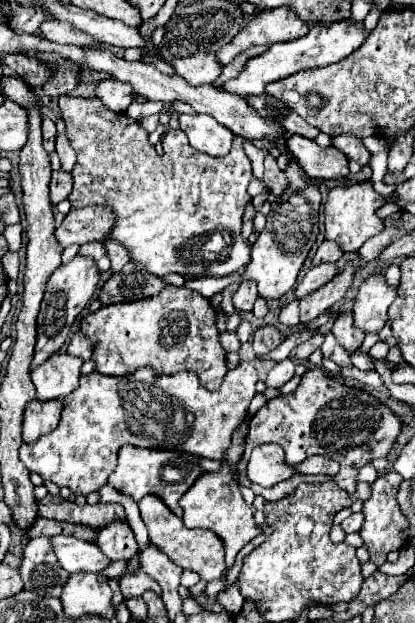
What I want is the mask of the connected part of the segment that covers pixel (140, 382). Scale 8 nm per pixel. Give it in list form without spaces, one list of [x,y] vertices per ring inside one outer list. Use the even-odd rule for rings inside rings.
[[[241,361],[235,369],[227,371],[223,387],[219,391],[207,391],[193,371],[181,371],[175,375],[155,375],[149,367],[137,369],[129,377],[107,377],[97,371],[81,375],[79,387],[63,399],[61,421],[55,431],[41,437],[37,443],[23,443],[19,449],[19,459],[29,471],[39,473],[45,481],[53,481],[59,487],[69,487],[75,495],[89,495],[107,483],[115,463],[117,451],[123,445],[147,447],[147,449],[171,449],[185,451],[191,455],[201,455],[207,459],[221,461],[227,447],[231,445],[231,435],[241,419],[247,415],[247,407],[255,395],[257,371],[251,363]]]

